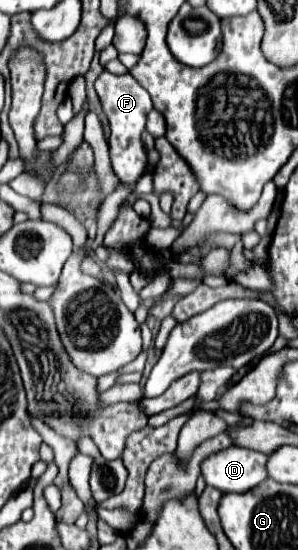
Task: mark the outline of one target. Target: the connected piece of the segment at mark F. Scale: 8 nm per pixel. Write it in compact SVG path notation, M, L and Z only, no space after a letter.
M102 71L102 75L96 79L96 93L102 101L102 107L110 121L110 159L114 173L118 179L130 187L136 187L140 177L144 175L144 169L148 165L146 147L142 141L142 131L146 129L146 115L152 111L152 99L148 91L132 77L132 75L112 75L108 71Z

